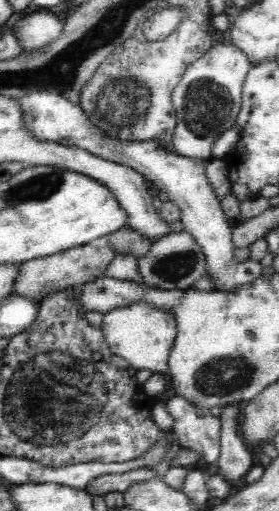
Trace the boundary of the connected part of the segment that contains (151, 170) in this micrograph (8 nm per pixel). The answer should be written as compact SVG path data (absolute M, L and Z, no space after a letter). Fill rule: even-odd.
M26 92L26 96L19 99L21 115L25 127L33 133L33 137L41 141L57 142L71 140L71 144L81 147L99 158L129 166L141 173L147 180L152 180L157 188L165 193L166 199L175 203L181 211L180 220L189 235L197 241L202 249L207 276L214 282L213 292L235 292L239 286L255 282L262 275L261 262L236 262L233 260L234 245L231 240L231 230L234 225L231 219L223 213L220 200L213 194L213 189L205 174L207 162L196 158L187 158L173 152L167 146L159 145L159 141L125 142L107 136L103 130L93 125L81 105L69 102L56 92Z

